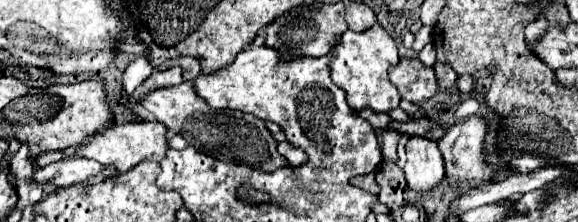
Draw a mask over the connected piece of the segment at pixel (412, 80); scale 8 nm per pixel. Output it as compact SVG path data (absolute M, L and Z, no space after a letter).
M400 59L390 71L390 81L398 87L400 97L412 103L424 103L438 91L432 67L424 67L418 59Z

